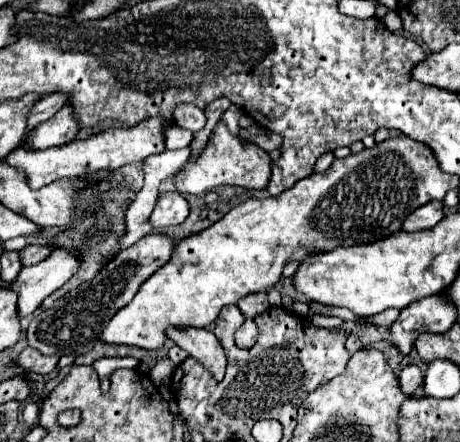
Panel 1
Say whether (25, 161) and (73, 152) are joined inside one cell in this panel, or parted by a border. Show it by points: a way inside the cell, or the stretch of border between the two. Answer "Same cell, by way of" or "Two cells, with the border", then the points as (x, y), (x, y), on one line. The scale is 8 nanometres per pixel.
Same cell, by way of (51, 167)

